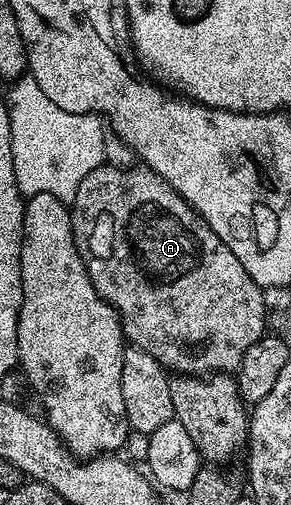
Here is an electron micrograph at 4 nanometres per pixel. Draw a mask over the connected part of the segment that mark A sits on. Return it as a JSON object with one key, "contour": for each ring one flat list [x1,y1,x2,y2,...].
{"contour":[[100,165,96,171,85,177,85,181,81,181,75,198,69,204,69,210,73,225,73,237,79,250,79,256,83,258,83,264,97,289,97,293,119,315,124,340,130,346,140,347,145,353,149,353,149,357,156,359,171,373,206,377,212,373,234,372,245,357,249,345,262,339,268,330,267,307,263,304,264,288,255,284,253,277,249,277,245,265,241,265,241,261,237,261,237,257,223,244,221,237,217,237,217,233,213,233,213,229,209,229,205,220,159,174,150,171,145,166,140,166,139,171,118,171,115,167,107,166]]}

